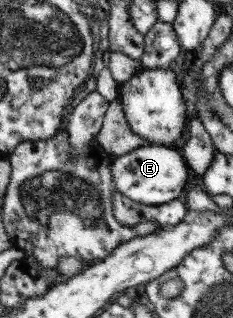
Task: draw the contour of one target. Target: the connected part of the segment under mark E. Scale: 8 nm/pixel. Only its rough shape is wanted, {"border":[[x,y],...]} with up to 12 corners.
{"border":[[147,144],[111,162],[129,200],[182,199],[192,177],[176,148]]}

